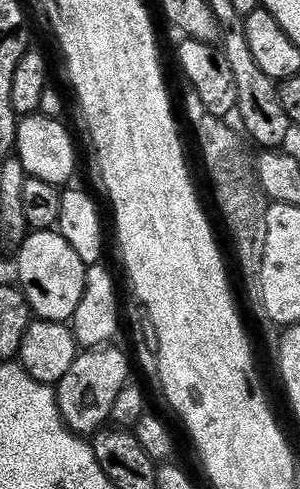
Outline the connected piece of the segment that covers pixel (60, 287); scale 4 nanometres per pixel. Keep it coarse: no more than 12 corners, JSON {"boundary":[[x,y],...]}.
{"boundary":[[29,229],[16,278],[36,318],[67,323],[84,262],[60,231]]}

